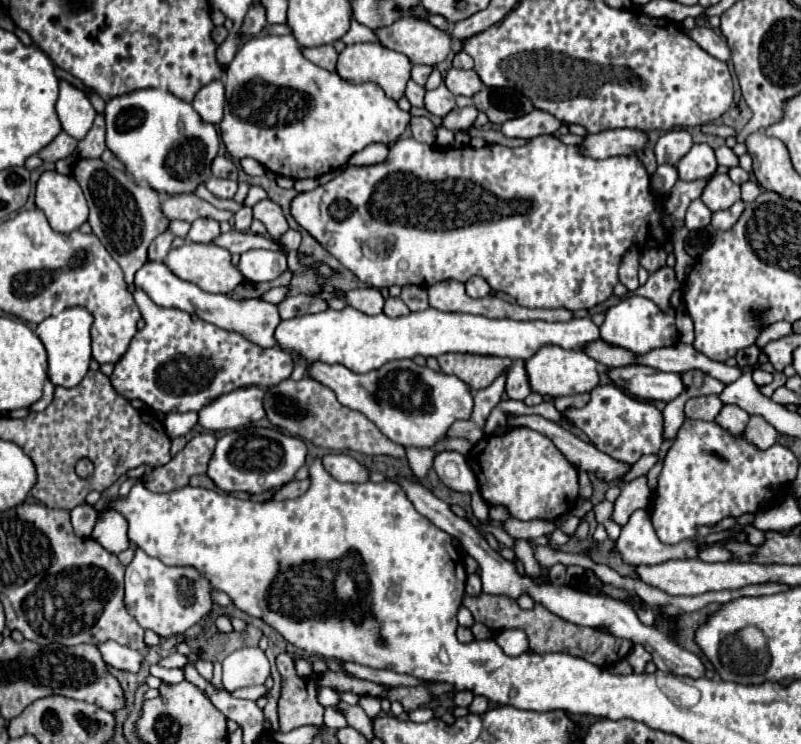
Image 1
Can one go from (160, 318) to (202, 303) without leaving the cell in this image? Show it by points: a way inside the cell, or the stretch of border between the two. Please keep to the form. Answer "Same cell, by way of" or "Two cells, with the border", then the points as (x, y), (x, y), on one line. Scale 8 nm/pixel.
Two cells, with the border (135, 286), (141, 287), (156, 305), (164, 309), (180, 309), (180, 311), (185, 311), (192, 316)

